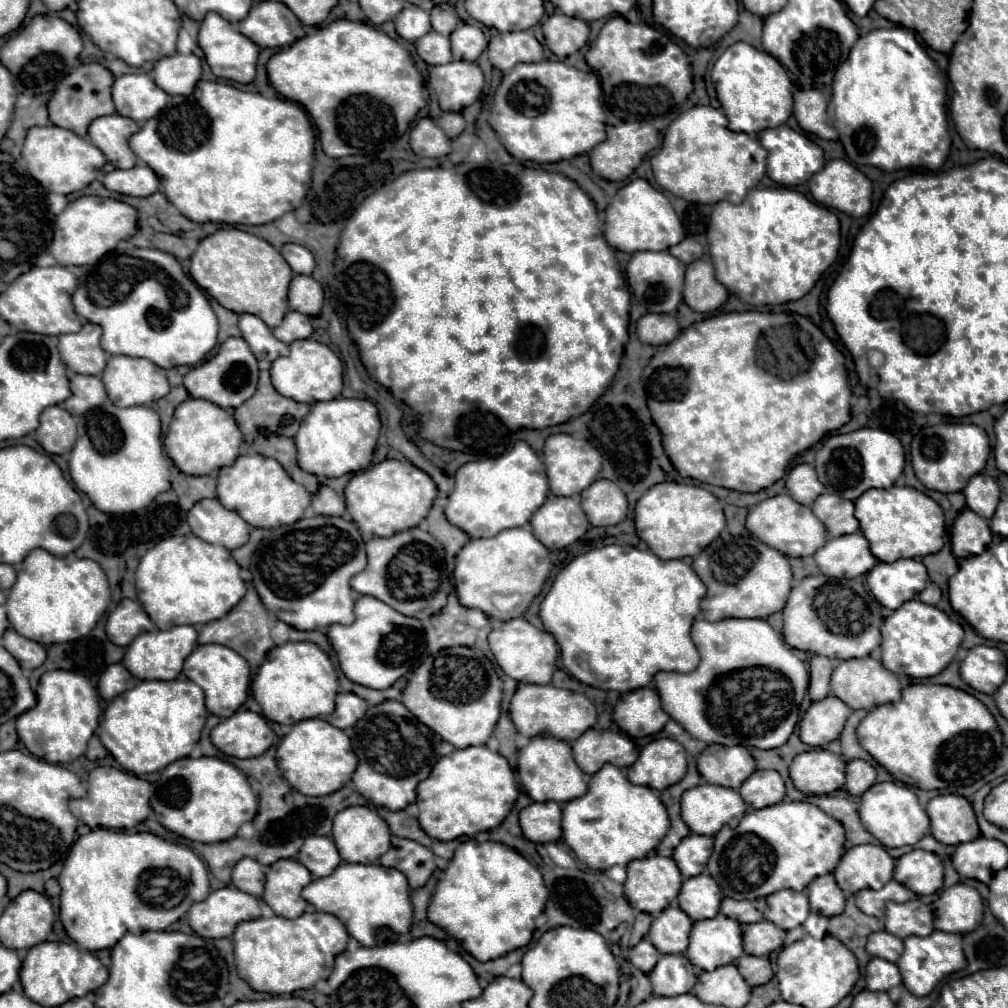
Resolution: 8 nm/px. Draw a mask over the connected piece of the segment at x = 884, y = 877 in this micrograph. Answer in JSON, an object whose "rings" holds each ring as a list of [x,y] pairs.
{"rings":[[[863,844],[849,848],[833,876],[845,894],[855,894],[865,888],[879,890],[893,878],[895,860],[879,844]]]}

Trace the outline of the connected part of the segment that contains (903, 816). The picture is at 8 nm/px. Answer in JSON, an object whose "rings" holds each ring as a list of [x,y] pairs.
{"rings":[[[881,782],[873,784],[863,796],[859,804],[859,816],[865,828],[887,848],[897,846],[913,846],[925,834],[929,834],[929,818],[923,806],[919,804],[917,796],[903,784],[895,782]]]}

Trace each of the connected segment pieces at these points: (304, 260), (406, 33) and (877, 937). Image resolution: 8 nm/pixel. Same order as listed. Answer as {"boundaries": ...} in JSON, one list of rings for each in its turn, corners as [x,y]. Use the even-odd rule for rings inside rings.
{"boundaries":[[[[283,244],[281,254],[283,254],[283,258],[287,260],[287,264],[291,266],[291,270],[295,274],[311,274],[313,268],[315,268],[313,254],[305,246],[299,246],[299,244]]],[[[405,6],[399,16],[395,18],[395,26],[397,26],[397,34],[405,40],[419,40],[421,36],[425,36],[431,30],[431,22],[429,22],[429,12],[419,10],[419,6]]],[[[879,930],[875,934],[869,934],[867,938],[867,952],[877,958],[885,958],[889,962],[897,962],[903,952],[903,940],[895,938],[887,930]]]]}

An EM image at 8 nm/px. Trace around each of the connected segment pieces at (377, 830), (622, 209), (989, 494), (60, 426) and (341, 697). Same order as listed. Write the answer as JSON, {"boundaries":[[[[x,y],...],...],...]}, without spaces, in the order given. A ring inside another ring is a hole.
{"boundaries":[[[[349,806],[333,820],[333,840],[345,862],[375,864],[391,846],[391,832],[387,822],[367,806]]],[[[637,178],[625,184],[609,202],[603,236],[611,248],[633,254],[639,250],[669,250],[685,238],[685,229],[667,196],[655,190],[647,180]]],[[[977,474],[975,478],[971,478],[971,482],[963,490],[963,494],[967,500],[967,508],[971,508],[975,514],[979,514],[983,518],[993,516],[993,512],[999,504],[999,498],[1001,498],[997,482],[987,474]]],[[[49,406],[47,410],[43,410],[41,424],[35,434],[45,452],[67,454],[77,440],[77,422],[67,410],[59,406]]],[[[341,692],[335,698],[335,710],[333,714],[327,716],[327,722],[337,726],[337,728],[349,728],[353,726],[359,718],[363,718],[367,710],[367,702],[363,698],[359,698],[357,694],[351,692]]]]}

